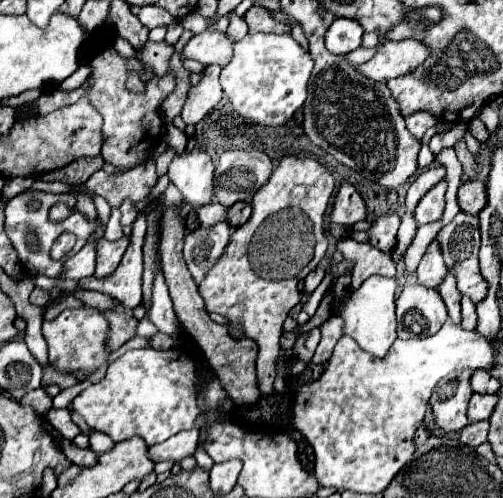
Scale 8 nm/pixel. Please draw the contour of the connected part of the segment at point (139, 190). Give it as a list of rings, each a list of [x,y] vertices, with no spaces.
[[[141,164],[119,174],[107,174],[105,170],[97,170],[85,184],[95,194],[107,198],[111,206],[121,206],[125,198],[131,198],[135,202],[147,200],[157,178],[157,172],[144,172],[144,164]]]

